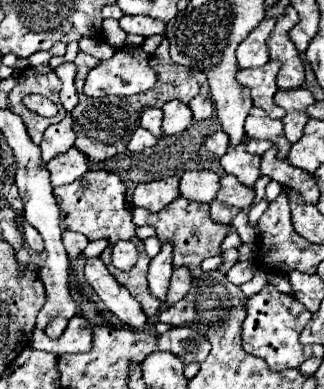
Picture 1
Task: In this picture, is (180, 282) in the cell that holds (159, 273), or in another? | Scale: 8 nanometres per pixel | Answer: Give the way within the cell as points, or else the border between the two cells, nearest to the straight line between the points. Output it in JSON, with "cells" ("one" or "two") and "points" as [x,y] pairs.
{"cells":"two","points":[[166,303],[170,278],[173,269]]}

